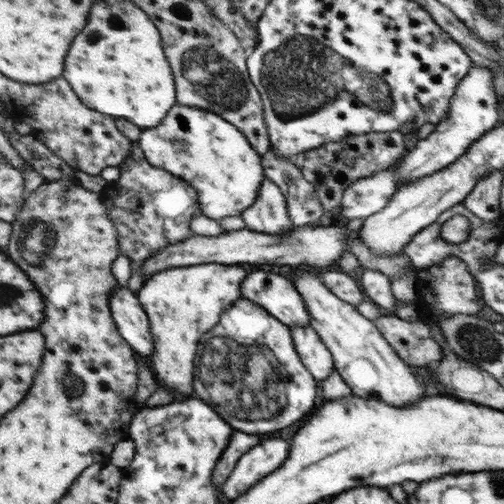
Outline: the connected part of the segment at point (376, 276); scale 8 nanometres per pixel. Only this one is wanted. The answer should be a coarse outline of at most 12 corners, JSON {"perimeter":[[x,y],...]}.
{"perimeter":[[364,269],[360,282],[371,303],[388,314],[395,297],[387,274]]}

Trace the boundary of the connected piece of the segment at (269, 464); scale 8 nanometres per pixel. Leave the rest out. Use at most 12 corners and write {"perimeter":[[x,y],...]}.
{"perimeter":[[286,440],[252,448],[221,485],[233,501],[274,470],[291,449]]}

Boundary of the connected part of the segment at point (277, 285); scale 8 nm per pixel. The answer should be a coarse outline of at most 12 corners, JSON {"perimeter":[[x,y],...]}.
{"perimeter":[[252,271],[242,298],[282,324],[307,326],[303,294],[285,275]]}

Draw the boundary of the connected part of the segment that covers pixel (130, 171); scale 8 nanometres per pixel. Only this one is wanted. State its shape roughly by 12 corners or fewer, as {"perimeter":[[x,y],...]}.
{"perimeter":[[138,145],[105,185],[104,200],[131,260],[192,236],[200,214],[191,184],[156,168]]}

